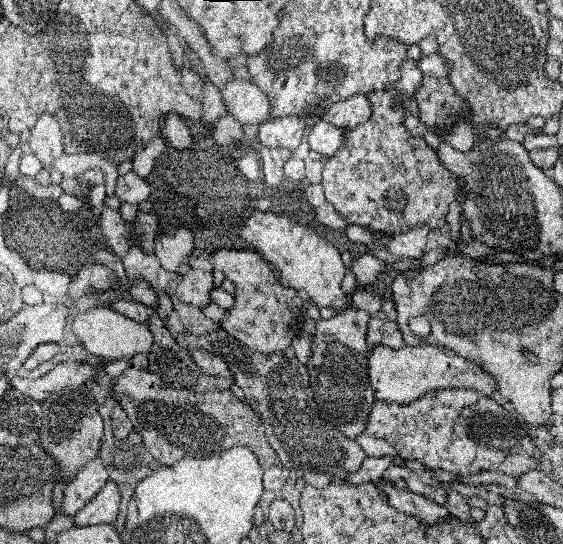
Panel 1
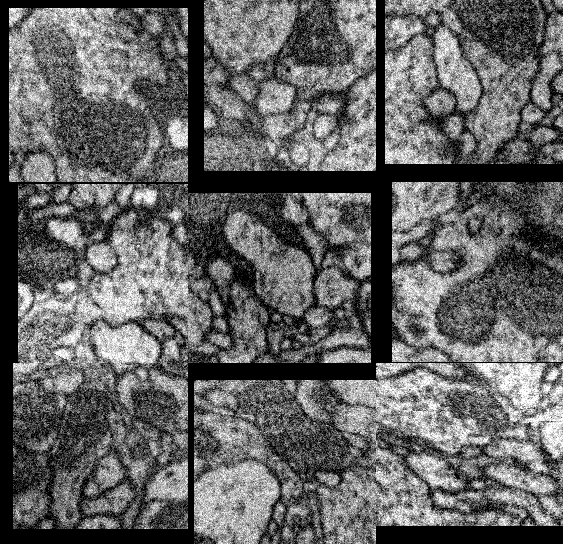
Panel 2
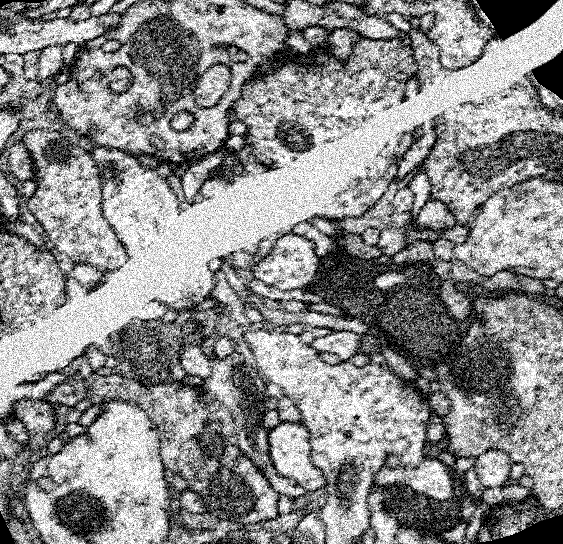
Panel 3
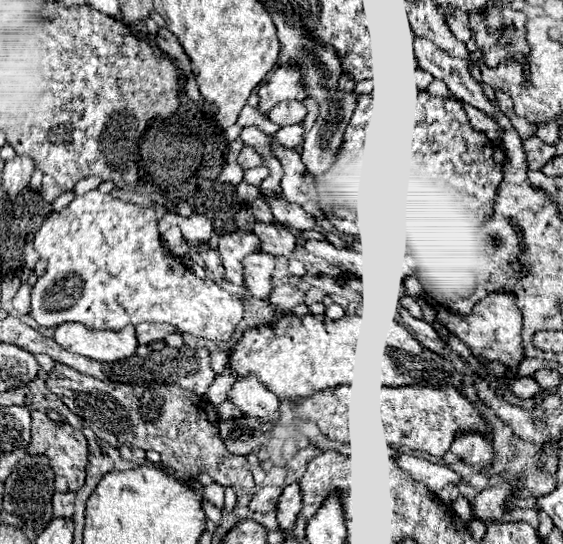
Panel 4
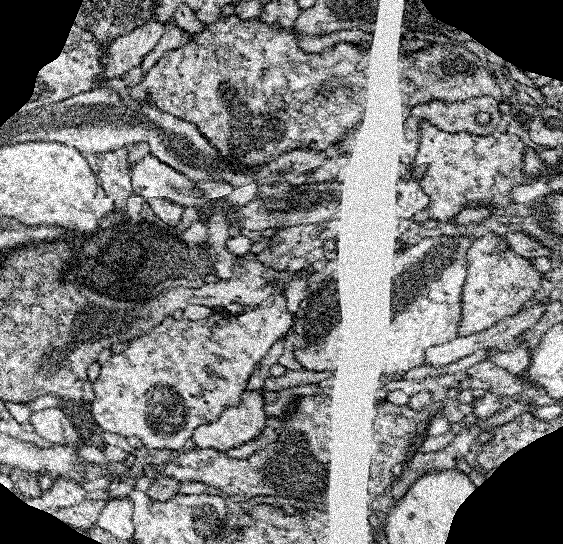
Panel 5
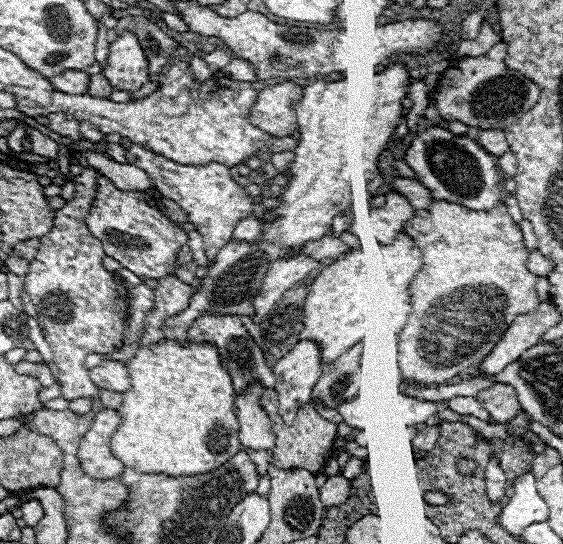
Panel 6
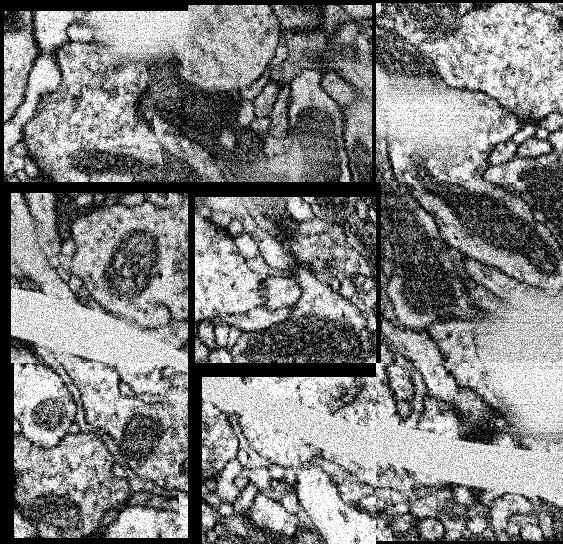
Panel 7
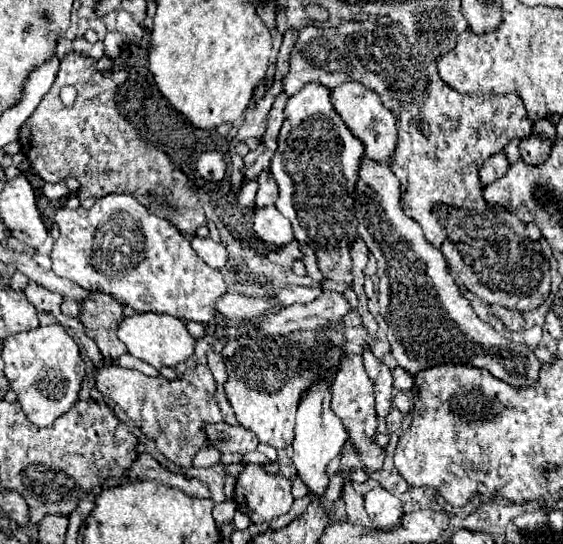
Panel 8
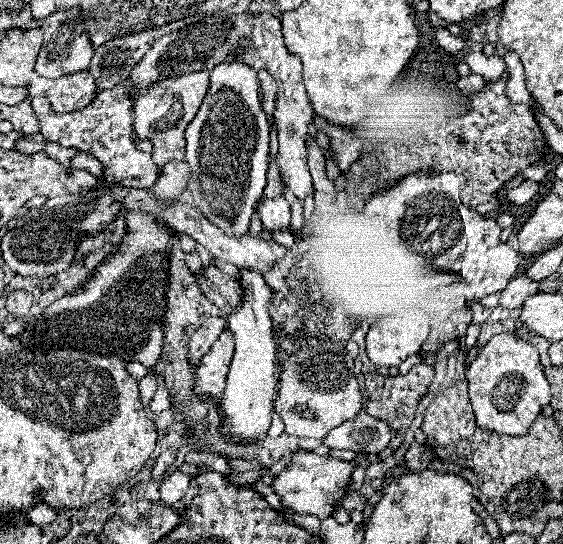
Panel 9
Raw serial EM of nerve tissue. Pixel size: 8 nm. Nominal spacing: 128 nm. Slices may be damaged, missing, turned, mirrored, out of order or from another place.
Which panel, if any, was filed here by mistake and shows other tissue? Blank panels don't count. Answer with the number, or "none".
6

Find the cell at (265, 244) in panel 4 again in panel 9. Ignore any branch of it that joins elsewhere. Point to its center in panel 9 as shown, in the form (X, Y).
(274, 215)

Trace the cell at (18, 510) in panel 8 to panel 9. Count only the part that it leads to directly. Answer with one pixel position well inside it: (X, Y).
(553, 530)

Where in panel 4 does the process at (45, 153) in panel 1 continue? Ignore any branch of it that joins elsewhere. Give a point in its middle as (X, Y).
(18, 173)

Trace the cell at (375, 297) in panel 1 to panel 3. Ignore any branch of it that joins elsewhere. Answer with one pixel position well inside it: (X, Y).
(241, 259)

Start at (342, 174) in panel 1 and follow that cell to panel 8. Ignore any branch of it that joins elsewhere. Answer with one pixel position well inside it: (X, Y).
(442, 139)

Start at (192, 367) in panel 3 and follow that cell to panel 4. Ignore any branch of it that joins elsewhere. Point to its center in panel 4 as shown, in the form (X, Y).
(248, 394)

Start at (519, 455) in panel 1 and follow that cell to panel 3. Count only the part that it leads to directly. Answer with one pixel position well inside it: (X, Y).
(66, 202)

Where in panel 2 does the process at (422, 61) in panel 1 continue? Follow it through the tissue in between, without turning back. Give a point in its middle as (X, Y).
(456, 75)

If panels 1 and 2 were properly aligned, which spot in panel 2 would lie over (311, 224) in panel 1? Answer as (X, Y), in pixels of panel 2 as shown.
(287, 233)

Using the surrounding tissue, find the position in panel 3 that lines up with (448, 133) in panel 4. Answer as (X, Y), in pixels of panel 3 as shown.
(348, 73)

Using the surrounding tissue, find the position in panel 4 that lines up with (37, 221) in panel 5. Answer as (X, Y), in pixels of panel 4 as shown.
(177, 49)

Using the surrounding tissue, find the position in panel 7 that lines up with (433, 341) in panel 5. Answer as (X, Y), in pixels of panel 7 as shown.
(312, 402)

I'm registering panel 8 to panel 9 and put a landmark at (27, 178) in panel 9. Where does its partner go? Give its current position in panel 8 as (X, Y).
(537, 196)

